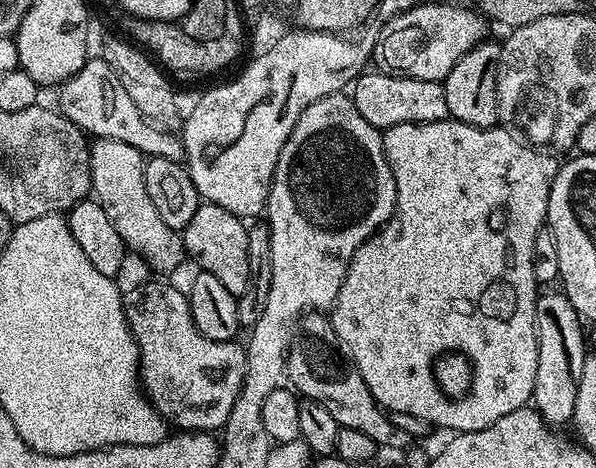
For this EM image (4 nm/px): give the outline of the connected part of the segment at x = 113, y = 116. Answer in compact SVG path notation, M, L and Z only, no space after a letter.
M89 58L68 80L58 85L59 104L58 111L66 120L71 120L88 137L100 140L120 140L129 142L144 157L164 156L170 160L182 161L184 159L183 141L175 132L164 132L149 123L133 106L133 98L121 86L121 78L102 58Z

